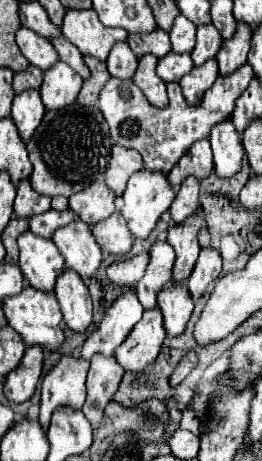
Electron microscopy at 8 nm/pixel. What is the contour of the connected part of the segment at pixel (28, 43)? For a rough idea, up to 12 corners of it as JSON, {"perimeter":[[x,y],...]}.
{"perimeter":[[20,28],[16,44],[32,66],[48,70],[58,62],[50,40]]}

